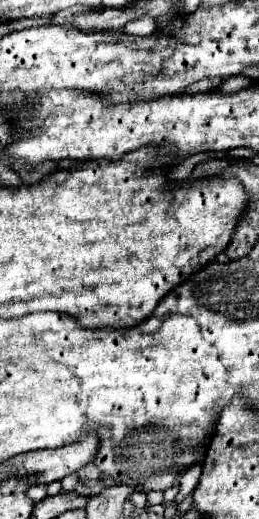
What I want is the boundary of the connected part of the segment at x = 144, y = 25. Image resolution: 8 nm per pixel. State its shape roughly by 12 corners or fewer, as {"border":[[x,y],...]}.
{"border":[[139,17],[129,21],[123,29],[129,35],[153,35],[155,19]]}

